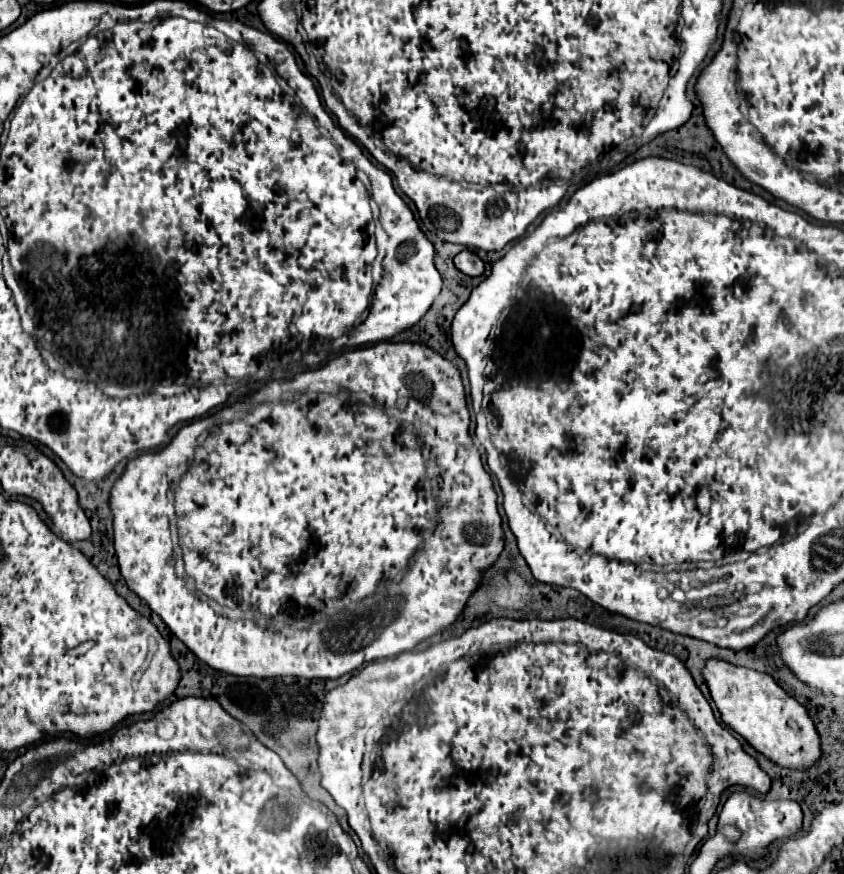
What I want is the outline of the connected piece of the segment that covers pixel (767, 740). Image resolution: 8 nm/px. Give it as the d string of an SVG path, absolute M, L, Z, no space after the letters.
M710 658L702 668L702 676L724 724L746 738L758 752L786 768L808 768L818 760L820 738L814 722L806 708L788 696L770 674Z

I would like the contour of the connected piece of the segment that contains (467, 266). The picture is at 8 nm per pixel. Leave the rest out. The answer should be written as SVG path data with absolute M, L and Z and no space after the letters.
M464 250L460 254L456 254L454 258L454 264L460 272L464 272L466 276L482 276L484 274L484 262L480 260L478 254L470 252L470 250Z

